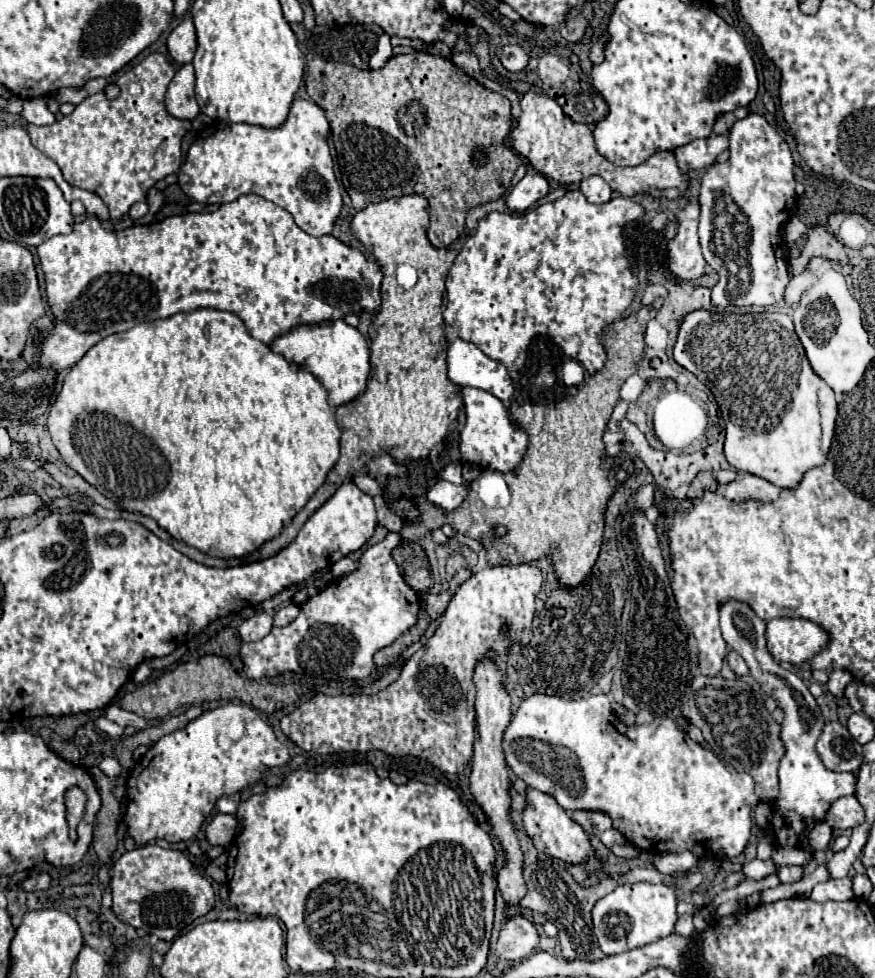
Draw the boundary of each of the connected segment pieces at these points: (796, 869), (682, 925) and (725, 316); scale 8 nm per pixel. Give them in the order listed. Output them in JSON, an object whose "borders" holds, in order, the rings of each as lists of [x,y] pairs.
{"borders":[[[[798,865],[784,866],[779,869],[777,874],[780,882],[782,883],[792,883],[797,882],[802,878],[803,868]]],[[[680,916],[678,922],[676,922],[676,932],[688,940],[692,940],[692,932],[694,932],[694,926],[692,926],[692,916]]],[[[688,312],[680,322],[672,356],[676,364],[692,372],[714,394],[726,422],[724,456],[730,466],[766,478],[778,488],[794,488],[806,470],[826,462],[834,438],[838,402],[832,388],[812,372],[790,316],[782,312]]]]}

